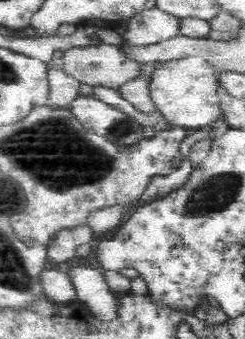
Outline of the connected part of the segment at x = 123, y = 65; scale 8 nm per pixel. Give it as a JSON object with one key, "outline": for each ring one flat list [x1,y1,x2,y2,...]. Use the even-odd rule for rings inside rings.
{"outline":[[119,46,73,47,62,53,62,71,81,83,117,89,128,79,139,76,138,63,126,58]]}

